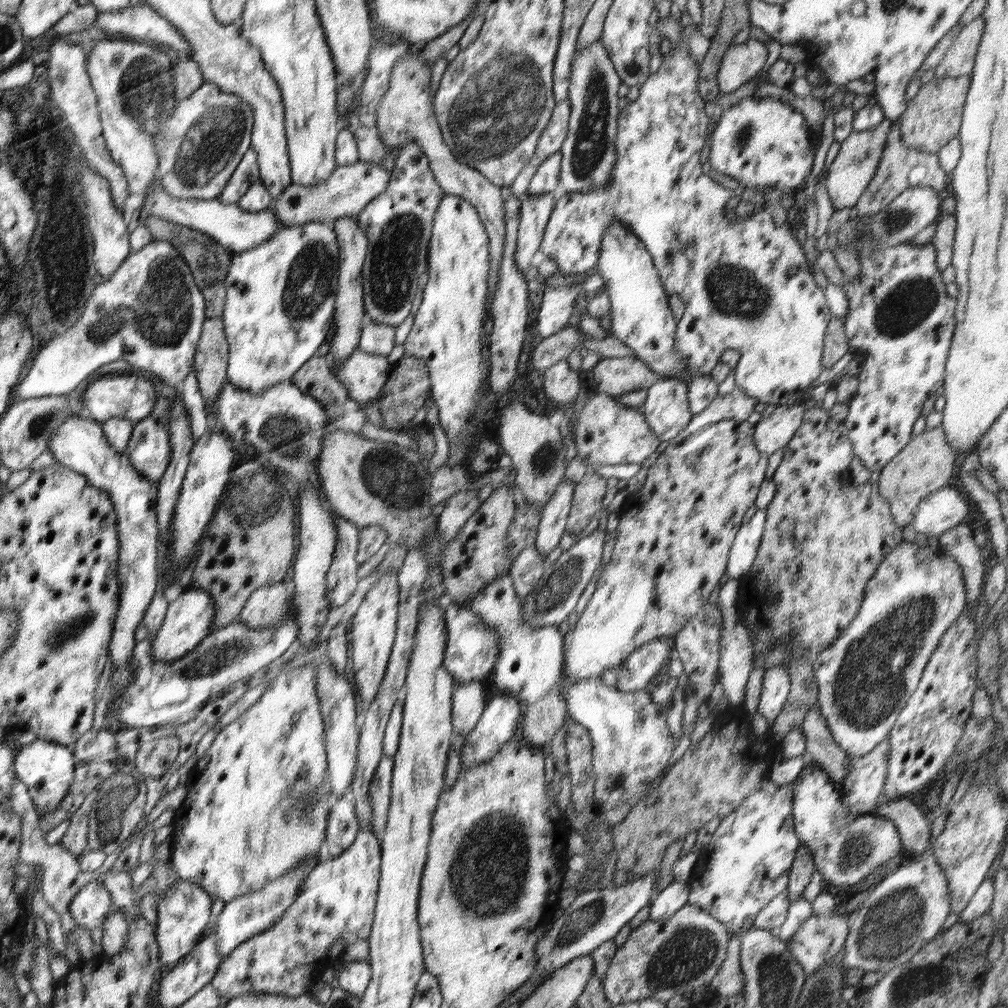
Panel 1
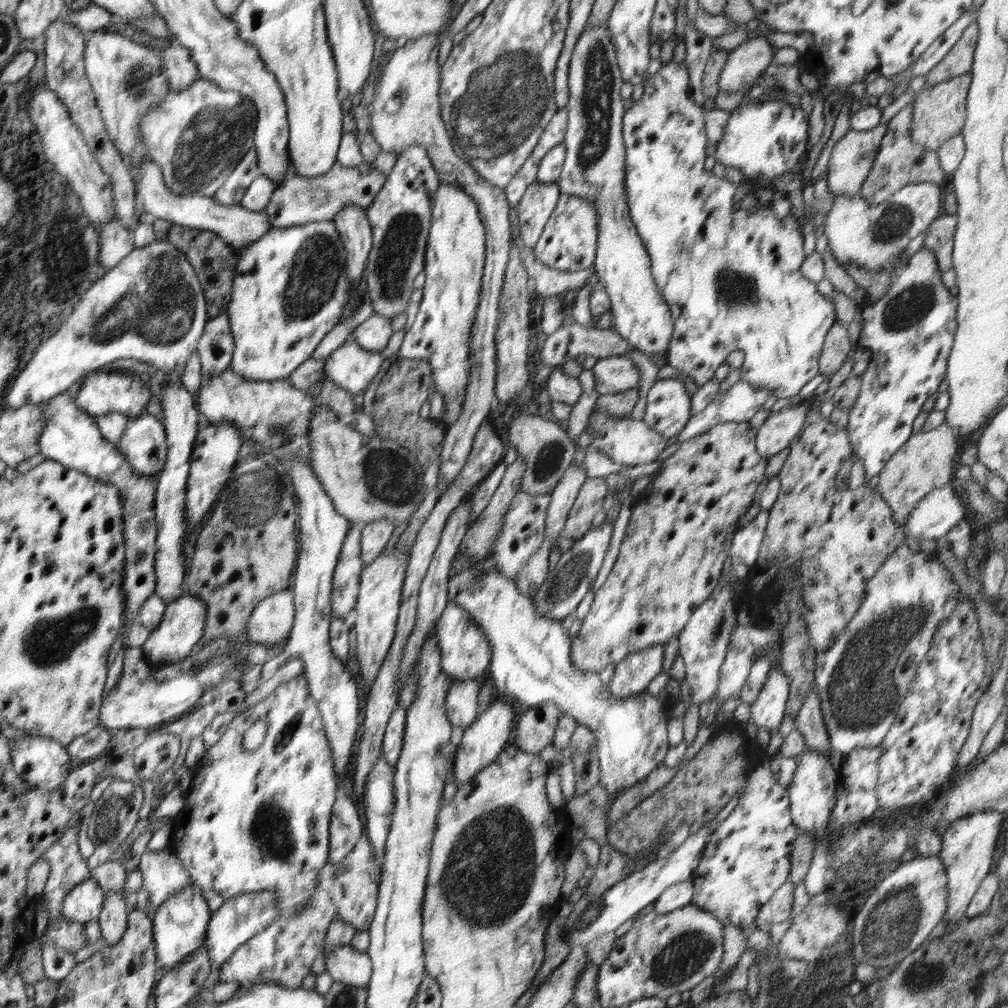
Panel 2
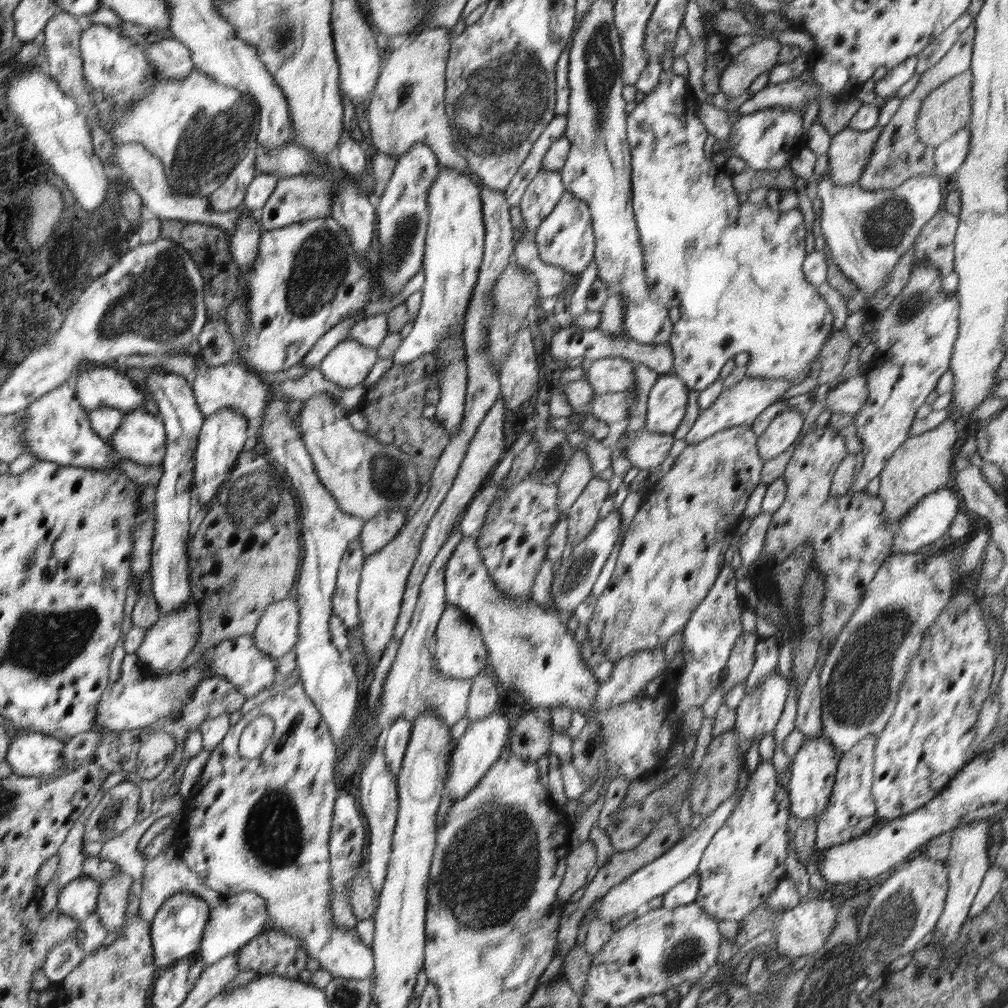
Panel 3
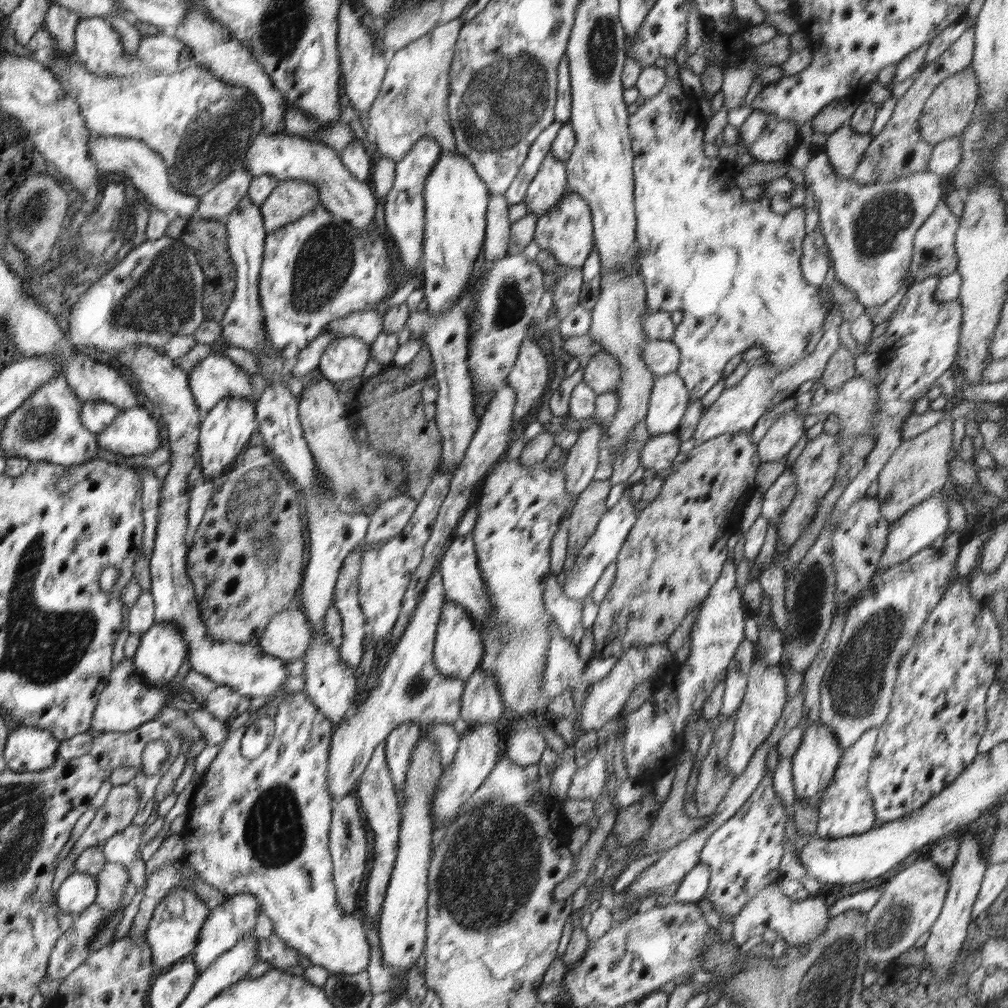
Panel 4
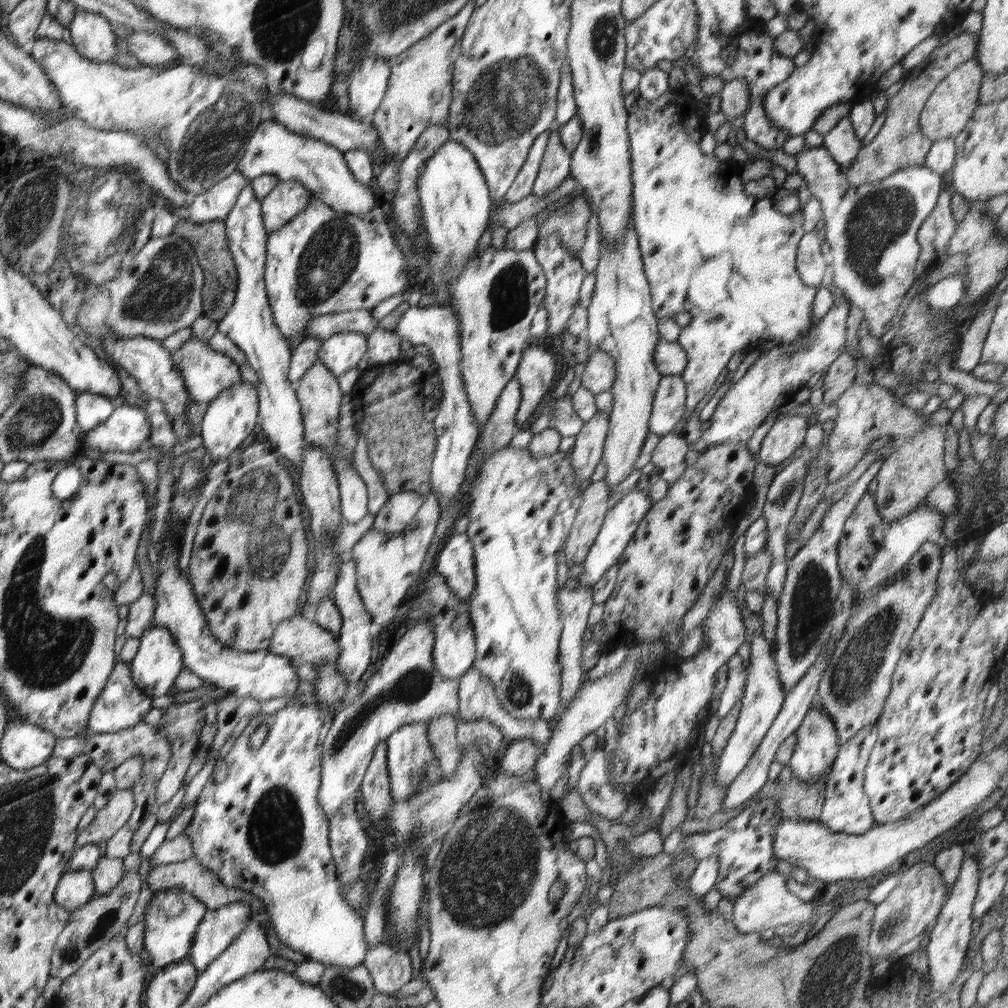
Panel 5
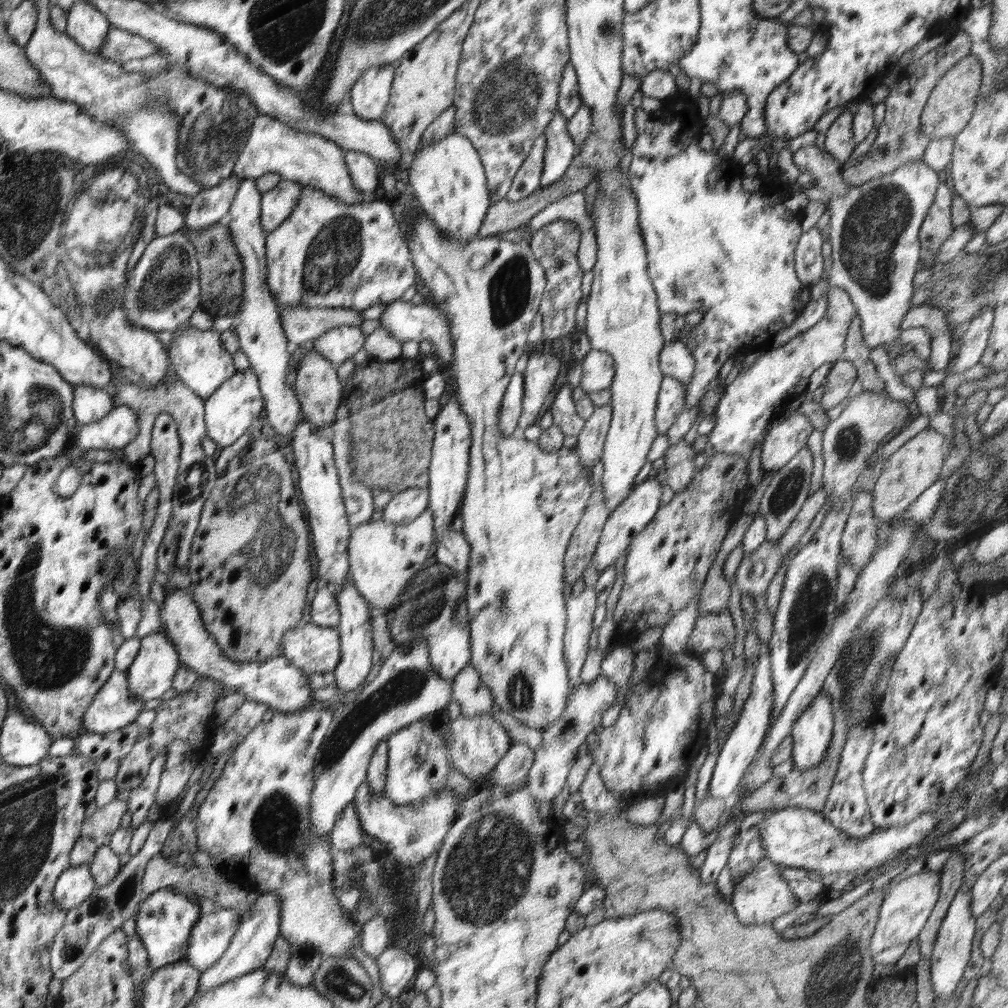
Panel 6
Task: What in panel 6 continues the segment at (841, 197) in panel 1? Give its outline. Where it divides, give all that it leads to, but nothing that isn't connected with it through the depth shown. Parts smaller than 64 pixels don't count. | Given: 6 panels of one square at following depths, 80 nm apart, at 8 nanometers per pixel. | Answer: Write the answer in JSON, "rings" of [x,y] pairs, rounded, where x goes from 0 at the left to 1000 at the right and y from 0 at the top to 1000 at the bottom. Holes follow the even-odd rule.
{"rings":[[[840,107],[825,122],[818,136],[817,148],[825,154],[825,157],[836,165],[850,144],[846,138],[846,114]]]}

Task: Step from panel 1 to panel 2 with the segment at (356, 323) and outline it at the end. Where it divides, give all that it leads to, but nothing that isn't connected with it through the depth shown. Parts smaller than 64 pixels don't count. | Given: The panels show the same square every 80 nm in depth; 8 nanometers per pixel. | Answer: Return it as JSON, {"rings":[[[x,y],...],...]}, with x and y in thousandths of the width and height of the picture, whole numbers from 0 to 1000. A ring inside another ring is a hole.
{"rings":[[[348,202],[335,210],[329,219],[337,233],[341,248],[344,248],[342,268],[350,286],[353,286],[349,292],[350,297],[355,292],[354,286],[360,282],[360,270],[370,241],[364,206]]]}

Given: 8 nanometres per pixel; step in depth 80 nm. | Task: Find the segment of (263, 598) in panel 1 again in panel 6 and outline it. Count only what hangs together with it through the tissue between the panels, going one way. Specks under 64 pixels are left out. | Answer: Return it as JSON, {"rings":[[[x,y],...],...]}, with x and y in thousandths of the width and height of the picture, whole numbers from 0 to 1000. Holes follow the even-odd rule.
{"rings":[[[305,618],[294,620],[281,631],[280,649],[308,670],[331,665],[337,653],[336,625]]]}

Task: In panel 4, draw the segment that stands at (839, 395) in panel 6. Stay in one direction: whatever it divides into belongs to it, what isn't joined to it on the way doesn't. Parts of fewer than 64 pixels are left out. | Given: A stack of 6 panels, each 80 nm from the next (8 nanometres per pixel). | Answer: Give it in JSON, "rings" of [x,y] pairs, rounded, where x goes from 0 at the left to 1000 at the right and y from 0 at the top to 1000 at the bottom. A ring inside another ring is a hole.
{"rings":[[[836,342],[821,357],[812,382],[819,383],[820,391],[829,389],[840,377],[848,373],[848,355]]]}

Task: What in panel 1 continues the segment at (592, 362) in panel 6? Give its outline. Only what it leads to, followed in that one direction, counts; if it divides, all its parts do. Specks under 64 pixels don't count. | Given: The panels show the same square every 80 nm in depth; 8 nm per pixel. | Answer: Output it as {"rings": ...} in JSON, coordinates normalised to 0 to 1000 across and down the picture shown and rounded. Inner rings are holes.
{"rings":[[[629,353],[596,354],[586,367],[591,387],[608,394],[642,386],[653,376],[659,375]]]}

